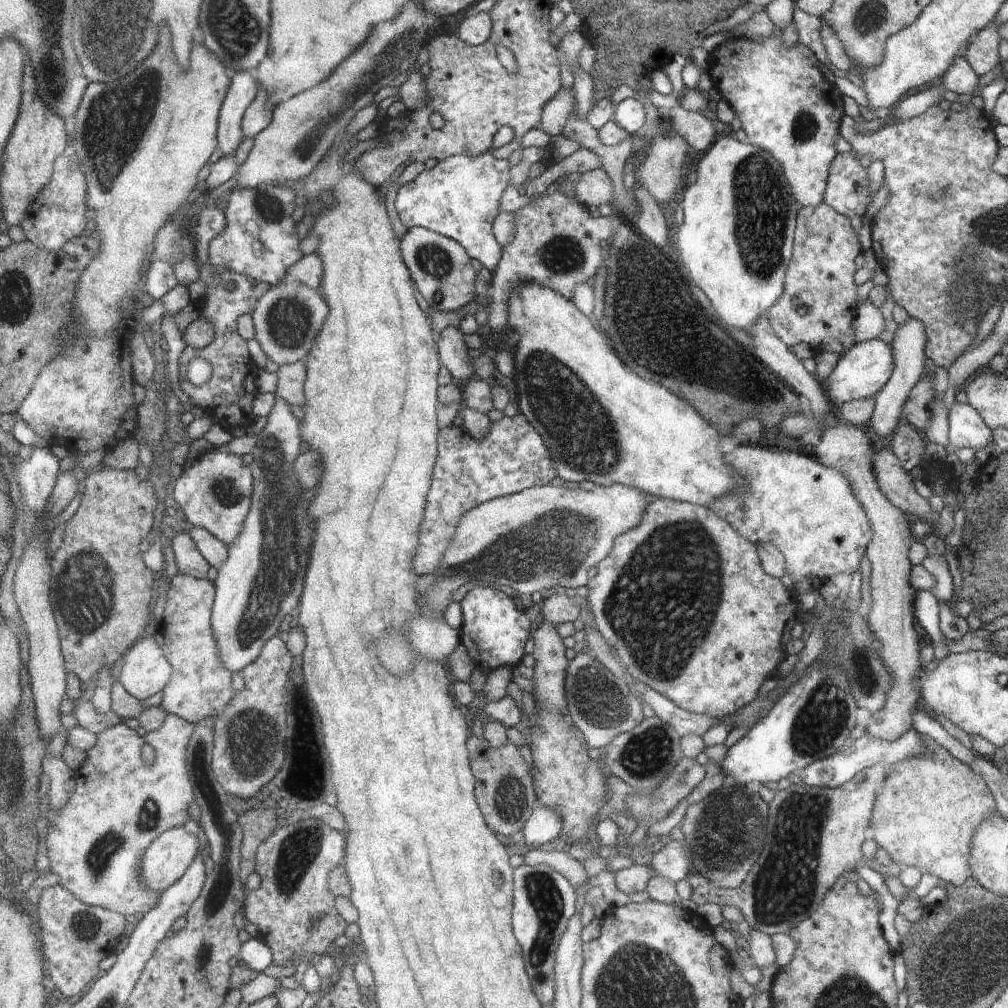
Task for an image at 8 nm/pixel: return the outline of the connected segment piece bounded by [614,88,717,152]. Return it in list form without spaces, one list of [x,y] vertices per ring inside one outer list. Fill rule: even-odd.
[[[617,88],[616,94],[614,94],[614,102],[618,104],[626,98],[626,96],[632,96],[632,98],[646,98],[650,104],[661,109],[665,115],[670,116],[670,124],[674,128],[672,134],[678,132],[682,138],[686,138],[686,144],[689,148],[694,148],[698,152],[708,152],[711,148],[711,144],[717,137],[717,132],[714,129],[712,122],[706,116],[693,111],[684,111],[684,108],[680,105],[679,99],[674,96],[664,96],[656,92],[656,90],[650,90],[650,92],[644,92],[644,90],[630,90],[630,88]]]

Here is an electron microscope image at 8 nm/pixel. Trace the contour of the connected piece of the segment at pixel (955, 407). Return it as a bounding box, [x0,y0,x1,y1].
[948,402,994,453]

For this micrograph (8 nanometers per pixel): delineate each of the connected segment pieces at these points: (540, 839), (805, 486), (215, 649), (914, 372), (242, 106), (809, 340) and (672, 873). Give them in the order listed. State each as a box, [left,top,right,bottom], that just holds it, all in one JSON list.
[[522,804,562,846],[707,444,872,584],[153,573,236,725],[870,315,929,437],[219,70,257,157],[766,202,864,356],[651,840,691,883]]

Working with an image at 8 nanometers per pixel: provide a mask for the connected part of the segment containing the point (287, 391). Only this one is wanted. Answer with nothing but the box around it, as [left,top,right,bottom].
[275,357,308,407]

